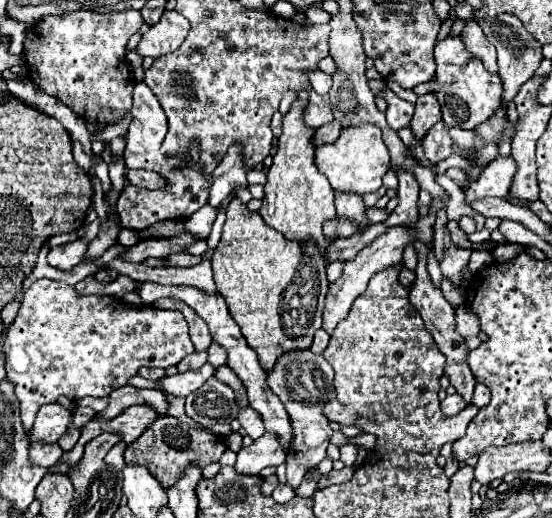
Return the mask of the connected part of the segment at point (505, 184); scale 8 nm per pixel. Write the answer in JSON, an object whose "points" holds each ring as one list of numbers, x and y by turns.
{"points":[[512,157,494,159,480,173,478,181,464,191,466,203,472,203,472,199,482,199,482,197,504,197,510,191,514,175,516,175,516,161]]}

